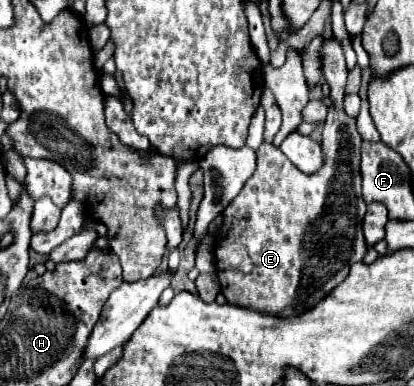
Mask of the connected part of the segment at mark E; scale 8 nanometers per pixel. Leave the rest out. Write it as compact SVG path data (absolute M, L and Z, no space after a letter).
M335 38L325 42L323 50L323 76L331 86L333 106L329 108L327 120L323 124L323 140L329 140L329 156L325 158L323 170L307 176L297 170L279 148L269 142L263 142L257 148L257 168L253 176L245 182L239 196L235 196L229 206L223 210L223 226L215 238L215 262L217 262L217 278L221 284L221 292L229 304L251 306L271 316L291 316L299 314L313 304L321 302L325 294L329 294L335 286L339 286L349 268L363 260L367 252L367 244L363 242L363 216L365 202L359 194L361 178L359 178L359 150L361 136L355 126L355 118L347 118L343 112L343 88L347 82L345 54L341 42Z

